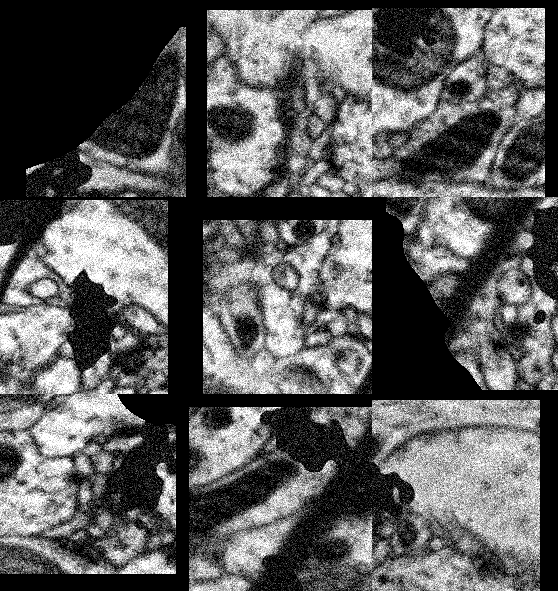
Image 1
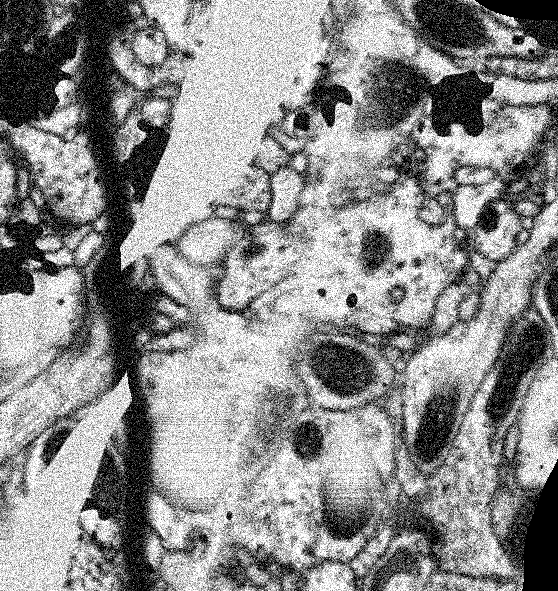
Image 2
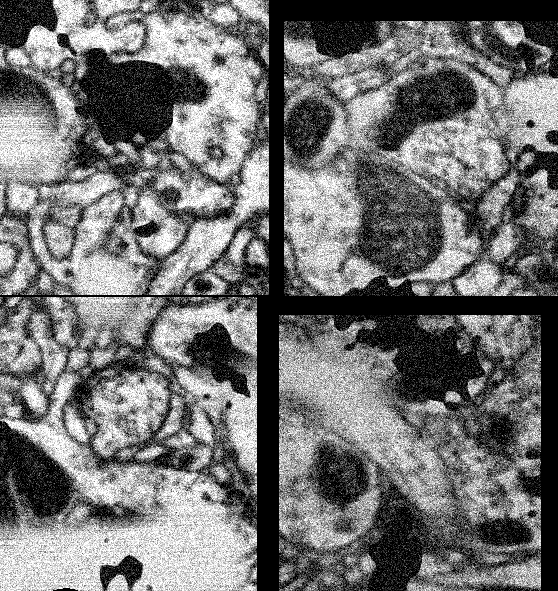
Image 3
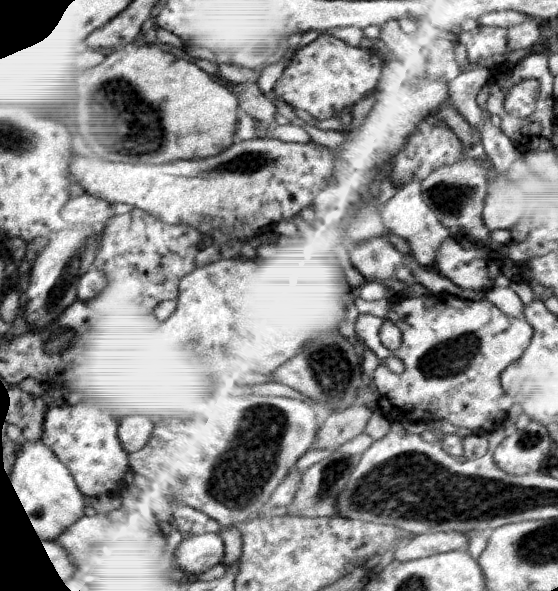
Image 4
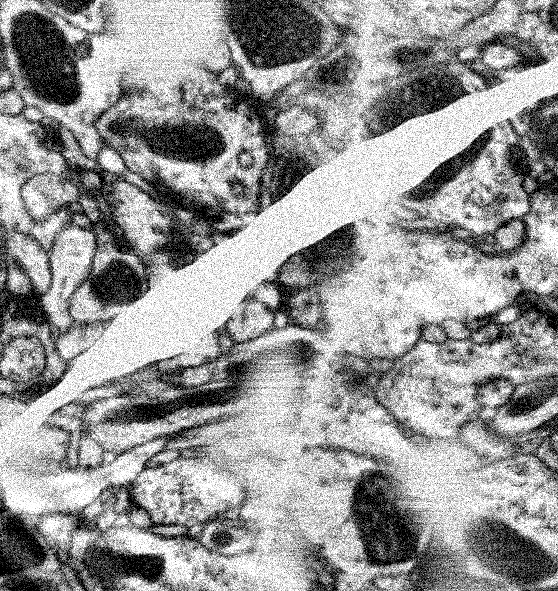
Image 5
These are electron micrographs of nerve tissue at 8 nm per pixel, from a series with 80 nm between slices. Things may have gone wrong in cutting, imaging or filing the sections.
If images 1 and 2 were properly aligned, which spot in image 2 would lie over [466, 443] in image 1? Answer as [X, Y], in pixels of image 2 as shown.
[47, 350]

